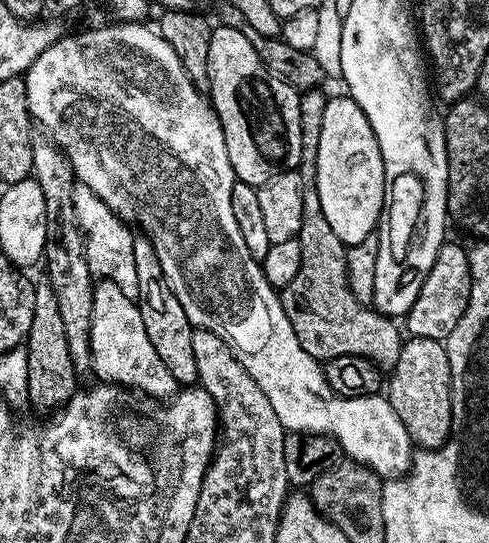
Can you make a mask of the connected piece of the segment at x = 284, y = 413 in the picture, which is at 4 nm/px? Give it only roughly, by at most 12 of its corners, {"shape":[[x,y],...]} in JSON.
{"shape":[[136,21],[24,74],[80,184],[155,247],[289,433],[383,479],[415,446],[340,397],[243,243],[217,112]]}

